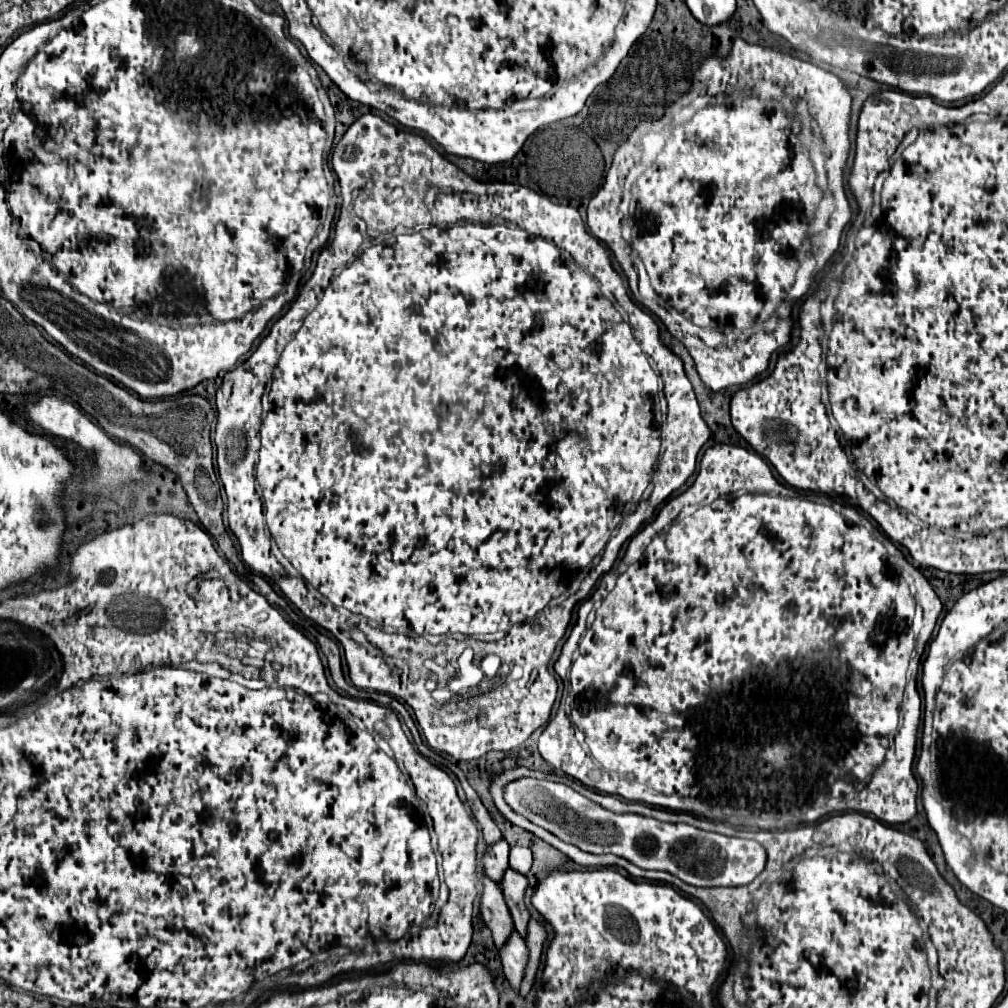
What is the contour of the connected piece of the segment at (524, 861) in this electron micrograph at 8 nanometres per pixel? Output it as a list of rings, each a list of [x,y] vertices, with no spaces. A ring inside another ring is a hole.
[[[517,845],[511,847],[509,867],[525,875],[531,869],[531,849],[529,847],[517,847]]]

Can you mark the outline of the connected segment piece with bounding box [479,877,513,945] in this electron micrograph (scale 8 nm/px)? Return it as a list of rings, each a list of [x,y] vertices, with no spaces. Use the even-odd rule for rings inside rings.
[[[483,877],[483,893],[481,893],[479,911],[481,911],[485,925],[493,933],[495,945],[501,945],[501,941],[505,941],[505,937],[509,935],[513,921],[509,917],[509,909],[505,905],[501,887],[497,883],[493,883],[489,877]]]

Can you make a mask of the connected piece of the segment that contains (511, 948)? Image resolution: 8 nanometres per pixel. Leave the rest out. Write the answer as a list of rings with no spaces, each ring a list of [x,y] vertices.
[[[513,929],[513,933],[509,935],[507,943],[499,949],[499,957],[501,957],[501,965],[503,965],[503,973],[507,977],[507,981],[511,983],[511,987],[517,991],[519,983],[521,983],[521,973],[525,969],[525,941],[521,939],[521,935]]]

